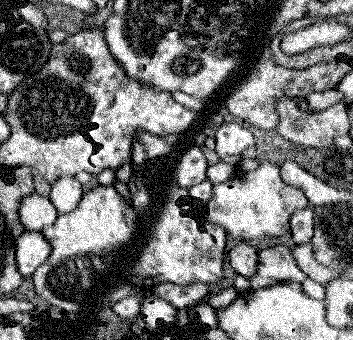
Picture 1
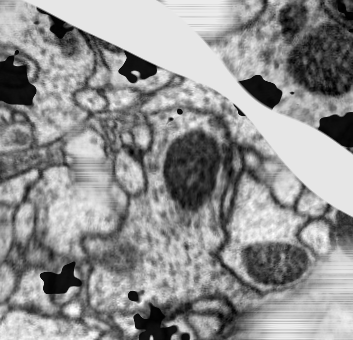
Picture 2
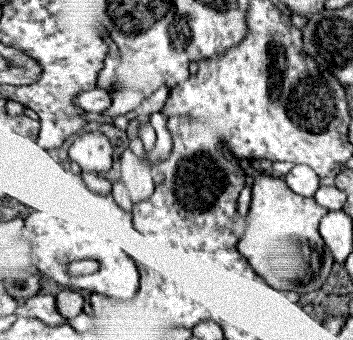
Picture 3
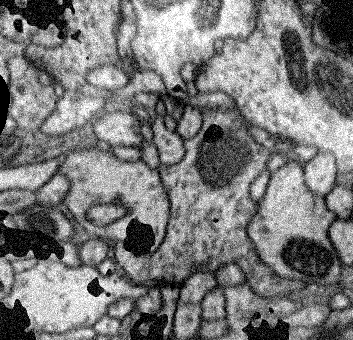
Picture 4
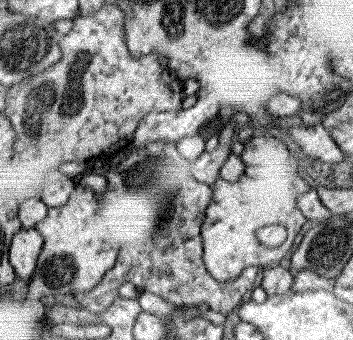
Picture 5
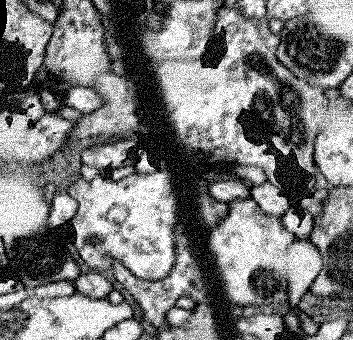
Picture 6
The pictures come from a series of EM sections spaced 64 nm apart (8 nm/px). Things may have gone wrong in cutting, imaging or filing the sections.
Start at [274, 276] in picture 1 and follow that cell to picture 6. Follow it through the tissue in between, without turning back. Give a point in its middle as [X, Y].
[64, 289]

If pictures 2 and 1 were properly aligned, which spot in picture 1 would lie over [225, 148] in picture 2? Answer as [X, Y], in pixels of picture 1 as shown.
[135, 168]

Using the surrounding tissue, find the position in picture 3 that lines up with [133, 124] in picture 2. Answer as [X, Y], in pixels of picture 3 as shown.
[145, 130]

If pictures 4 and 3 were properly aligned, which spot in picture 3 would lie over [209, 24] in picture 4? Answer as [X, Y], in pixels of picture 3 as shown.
[183, 37]

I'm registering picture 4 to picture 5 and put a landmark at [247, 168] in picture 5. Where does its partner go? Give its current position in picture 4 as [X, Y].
[137, 146]

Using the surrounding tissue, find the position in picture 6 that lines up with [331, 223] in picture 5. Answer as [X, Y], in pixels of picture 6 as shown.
[39, 234]

